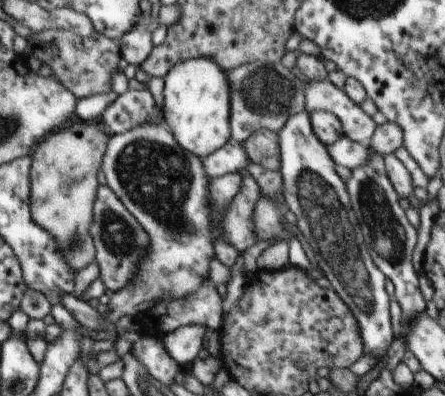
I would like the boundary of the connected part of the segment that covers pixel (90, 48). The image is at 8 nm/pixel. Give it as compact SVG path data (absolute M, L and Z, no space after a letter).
M44 29L27 38L27 54L33 55L42 65L50 67L51 77L59 80L77 99L97 94L108 94L112 90L112 75L118 71L121 61L118 43L104 35L84 38L66 29Z

